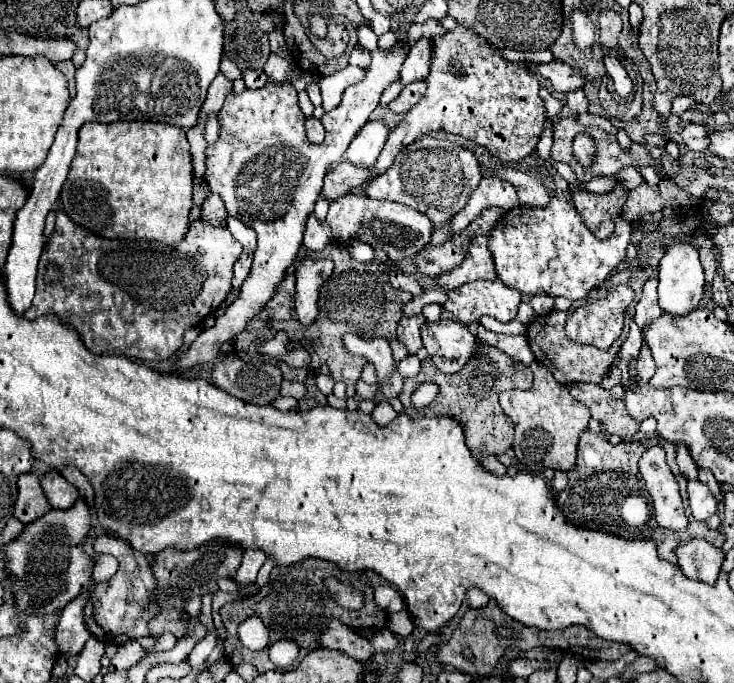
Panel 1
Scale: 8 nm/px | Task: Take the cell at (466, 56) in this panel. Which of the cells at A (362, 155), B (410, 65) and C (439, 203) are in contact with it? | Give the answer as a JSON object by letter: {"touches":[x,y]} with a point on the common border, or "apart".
{"A":{"touches":[382,148]},"B":{"touches":[431,60]},"C":{"touches":[398,153]}}

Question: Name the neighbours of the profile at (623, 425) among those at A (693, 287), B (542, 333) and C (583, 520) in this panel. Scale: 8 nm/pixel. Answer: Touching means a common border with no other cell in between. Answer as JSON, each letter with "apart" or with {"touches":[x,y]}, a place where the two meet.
{"A":"apart","B":{"touches":[583,382]},"C":{"touches":[630,436]}}

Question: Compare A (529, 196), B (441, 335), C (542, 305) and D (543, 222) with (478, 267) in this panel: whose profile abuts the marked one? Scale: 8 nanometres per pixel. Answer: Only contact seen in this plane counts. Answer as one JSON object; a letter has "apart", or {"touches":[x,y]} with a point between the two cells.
{"A":"apart","B":"apart","C":"apart","D":{"touches":[491,256]}}

